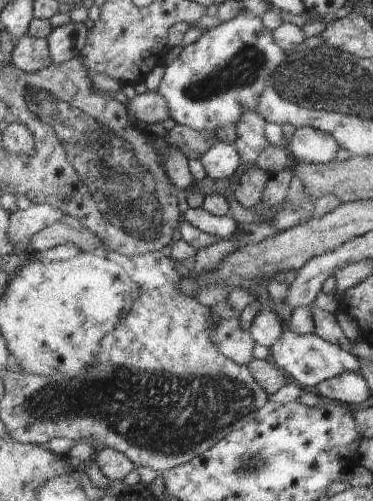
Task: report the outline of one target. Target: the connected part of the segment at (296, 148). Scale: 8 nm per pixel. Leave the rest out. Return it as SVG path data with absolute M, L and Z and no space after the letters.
M302 127L292 133L287 149L297 163L326 165L335 161L340 145L323 131Z

